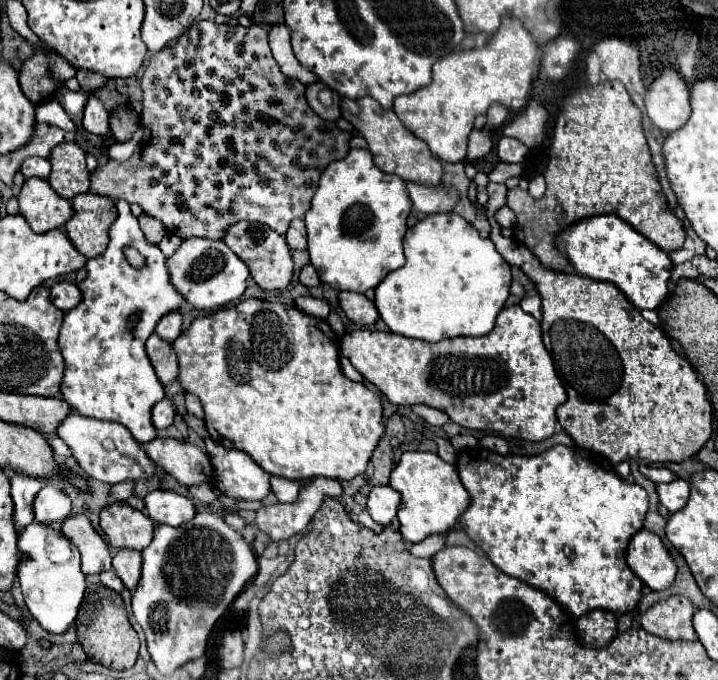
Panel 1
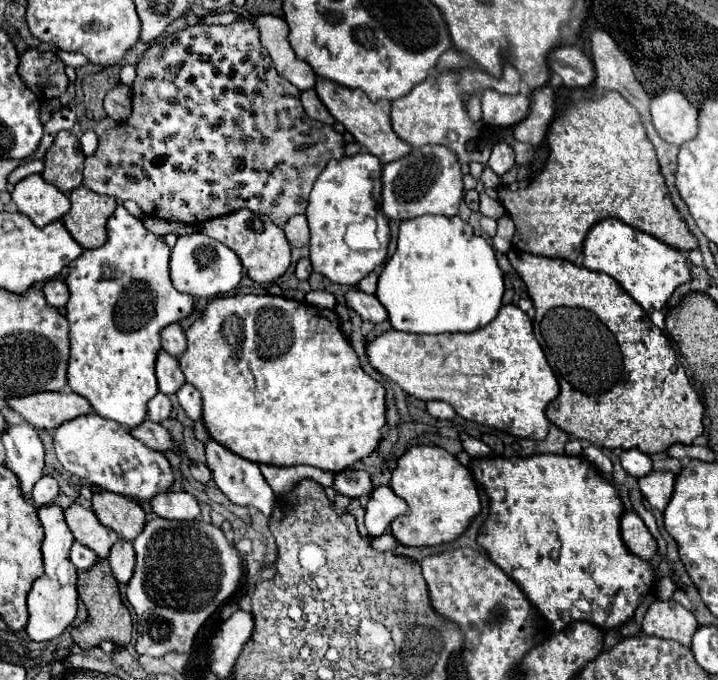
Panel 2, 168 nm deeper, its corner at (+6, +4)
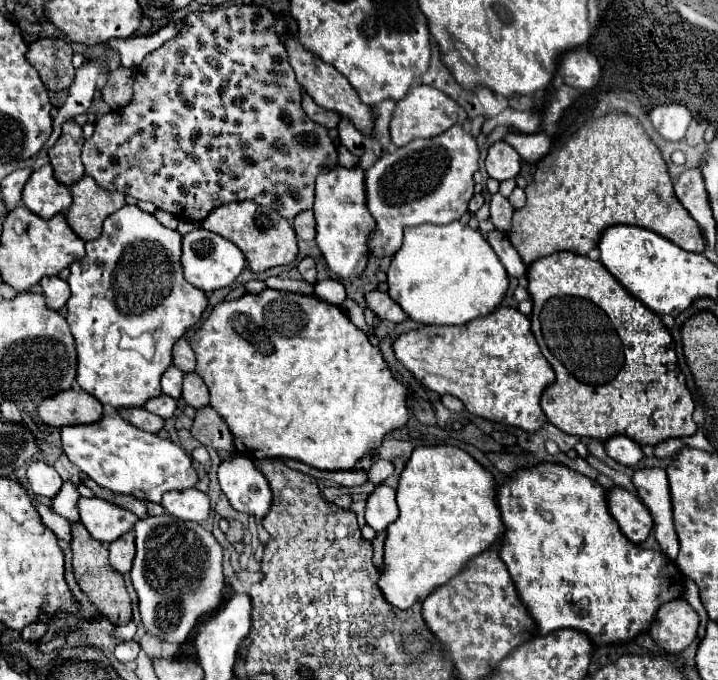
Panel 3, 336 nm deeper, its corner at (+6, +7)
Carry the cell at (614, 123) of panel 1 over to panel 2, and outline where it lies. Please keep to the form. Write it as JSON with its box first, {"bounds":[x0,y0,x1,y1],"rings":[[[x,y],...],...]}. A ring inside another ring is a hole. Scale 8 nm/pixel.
{"bounds":[497,92,699,262],"rings":[[[603,92],[603,96],[599,98],[581,98],[573,102],[563,112],[563,116],[557,116],[553,120],[547,142],[551,148],[549,162],[527,188],[517,192],[509,190],[507,186],[497,188],[499,202],[505,206],[505,210],[509,210],[509,216],[517,226],[517,232],[513,236],[515,248],[527,250],[537,256],[575,262],[581,254],[581,244],[589,228],[605,218],[619,218],[631,228],[647,232],[677,250],[693,250],[699,246],[671,202],[669,190],[659,172],[655,148],[645,134],[639,114],[635,112],[635,108],[631,108],[631,104],[627,104],[627,100],[623,100],[623,96],[619,96],[619,92]]]}

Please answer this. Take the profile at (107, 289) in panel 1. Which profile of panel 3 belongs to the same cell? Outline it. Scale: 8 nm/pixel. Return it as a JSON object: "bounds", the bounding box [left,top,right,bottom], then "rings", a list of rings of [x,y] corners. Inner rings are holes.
{"bounds":[65,203,207,409],"rings":[[[127,203],[127,205],[123,205],[119,211],[115,211],[113,215],[109,215],[109,217],[105,219],[101,237],[95,239],[95,241],[89,241],[89,243],[87,243],[87,255],[85,255],[83,259],[75,261],[69,269],[71,269],[71,275],[69,275],[69,281],[67,281],[67,283],[69,283],[69,287],[71,287],[71,297],[69,297],[69,301],[67,301],[65,307],[67,307],[67,323],[69,323],[69,327],[71,327],[71,333],[73,333],[73,339],[75,339],[75,347],[77,347],[77,383],[81,385],[83,391],[87,391],[89,395],[97,397],[103,405],[111,405],[111,407],[115,407],[115,409],[119,409],[119,407],[141,407],[147,399],[157,397],[157,395],[161,393],[159,379],[161,379],[161,375],[165,373],[165,369],[167,369],[167,367],[171,365],[171,361],[173,361],[173,357],[171,357],[173,345],[187,333],[187,329],[191,329],[191,327],[201,319],[201,315],[203,315],[203,311],[205,311],[205,307],[207,307],[207,297],[205,297],[205,293],[203,293],[201,289],[195,289],[195,287],[193,287],[191,283],[187,283],[185,277],[183,277],[183,267],[181,267],[181,235],[179,235],[177,231],[173,231],[173,229],[163,227],[163,225],[155,219],[155,215],[141,211],[139,205]],[[121,331],[125,331],[125,333],[129,333],[129,335],[151,333],[153,339],[155,339],[155,355],[153,355],[153,359],[147,361],[147,359],[141,357],[141,355],[133,355],[133,353],[129,353],[129,351],[121,351],[121,349],[117,347],[117,345],[119,345],[119,333],[121,333]]]}

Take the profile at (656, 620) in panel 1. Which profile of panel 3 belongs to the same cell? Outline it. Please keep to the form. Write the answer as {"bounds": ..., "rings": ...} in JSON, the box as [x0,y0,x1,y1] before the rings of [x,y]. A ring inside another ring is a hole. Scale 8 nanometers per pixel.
{"bounds":[649,599,699,653],"rings":[[[685,599],[665,603],[657,617],[649,635],[661,649],[667,651],[669,647],[671,653],[681,653],[693,643],[699,629],[699,615]]]}

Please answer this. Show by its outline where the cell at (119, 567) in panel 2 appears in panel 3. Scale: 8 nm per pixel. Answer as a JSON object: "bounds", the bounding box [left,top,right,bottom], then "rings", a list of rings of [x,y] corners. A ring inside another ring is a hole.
{"bounds":[109,531,135,573],"rings":[[[133,531],[125,533],[123,537],[115,539],[109,545],[109,563],[119,573],[129,573],[129,569],[133,565],[133,557],[135,557],[135,535],[133,535]]]}

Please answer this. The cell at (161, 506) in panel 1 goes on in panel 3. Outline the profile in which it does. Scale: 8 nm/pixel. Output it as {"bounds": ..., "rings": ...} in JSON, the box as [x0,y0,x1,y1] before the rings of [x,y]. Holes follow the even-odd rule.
{"bounds":[161,489,209,523],"rings":[[[199,489],[167,491],[163,495],[161,505],[165,507],[167,513],[171,513],[183,521],[201,523],[209,517],[209,497]]]}

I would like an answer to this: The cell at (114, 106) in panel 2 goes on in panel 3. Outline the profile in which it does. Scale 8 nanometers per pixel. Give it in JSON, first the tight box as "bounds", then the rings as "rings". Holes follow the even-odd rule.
{"bounds":[103,67,133,109],"rings":[[[119,67],[115,71],[107,73],[107,85],[103,87],[103,101],[113,109],[121,109],[125,107],[131,97],[133,97],[133,69],[127,67]]]}

